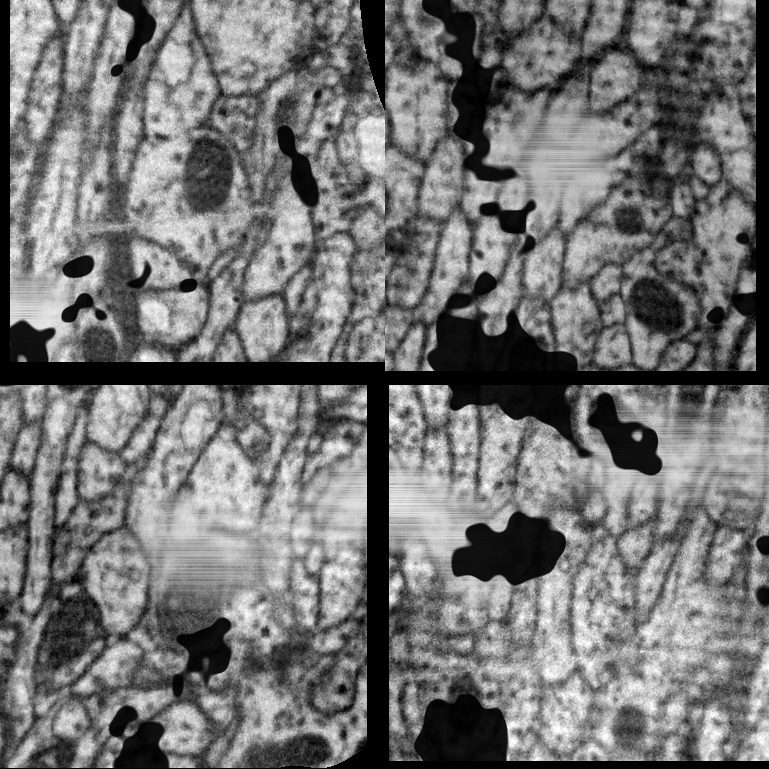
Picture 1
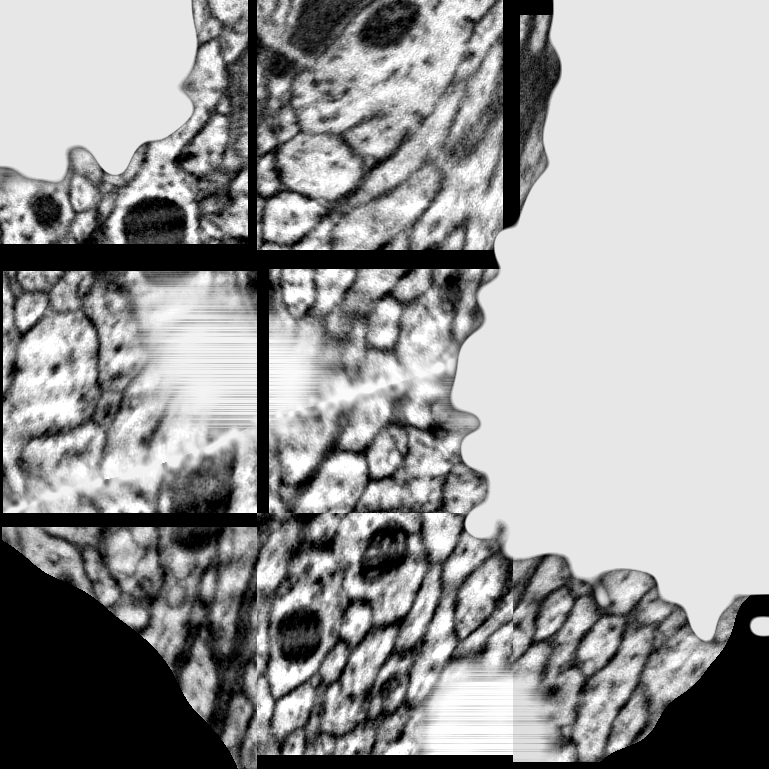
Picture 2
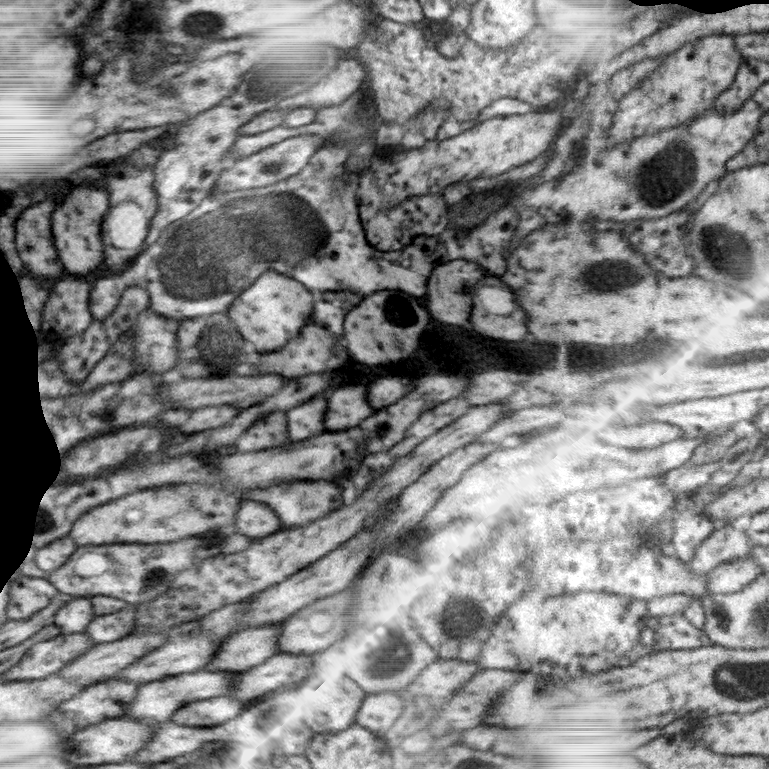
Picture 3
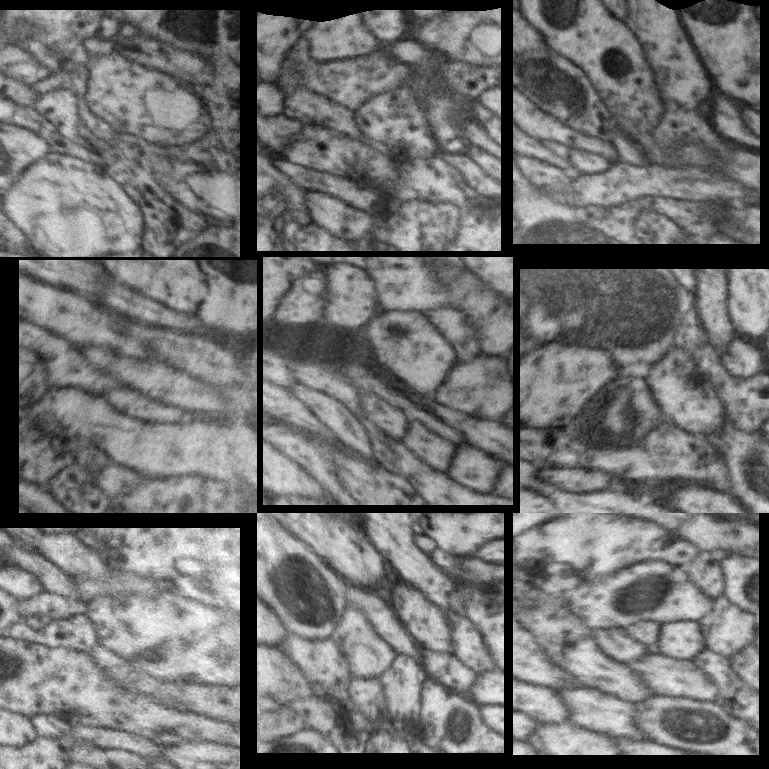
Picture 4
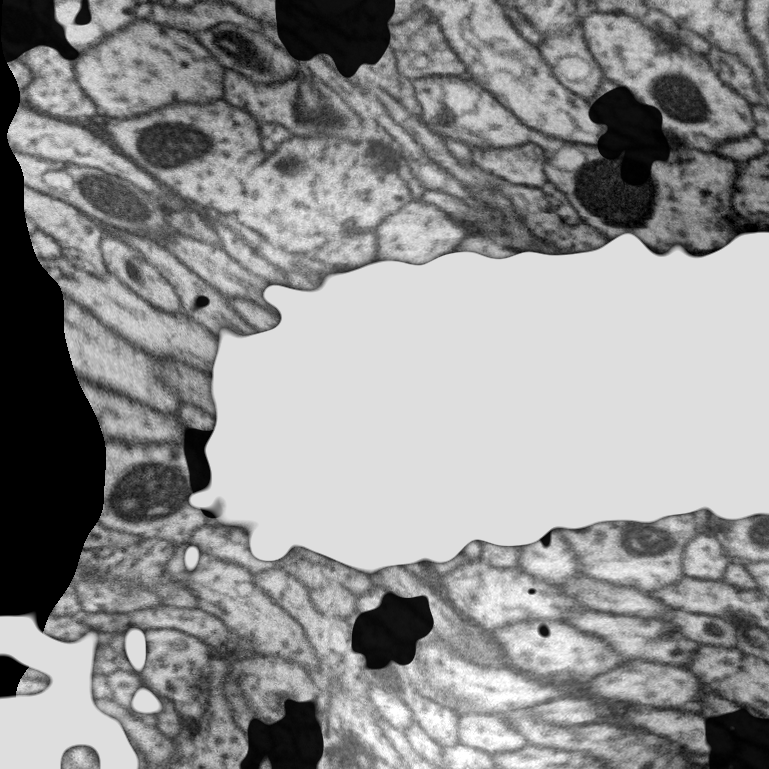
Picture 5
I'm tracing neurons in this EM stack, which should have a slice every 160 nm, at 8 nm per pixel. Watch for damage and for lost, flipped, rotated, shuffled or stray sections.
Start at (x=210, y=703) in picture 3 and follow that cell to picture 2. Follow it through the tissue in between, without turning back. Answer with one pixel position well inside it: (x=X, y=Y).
(x=483, y=589)

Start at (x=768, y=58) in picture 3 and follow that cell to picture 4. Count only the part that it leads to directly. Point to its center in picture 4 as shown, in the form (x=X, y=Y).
(x=15, y=63)

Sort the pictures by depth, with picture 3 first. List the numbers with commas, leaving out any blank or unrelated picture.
3, 4, 1, 2, 5

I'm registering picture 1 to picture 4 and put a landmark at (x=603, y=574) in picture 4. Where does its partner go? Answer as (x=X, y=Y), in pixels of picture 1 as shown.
(x=680, y=275)

